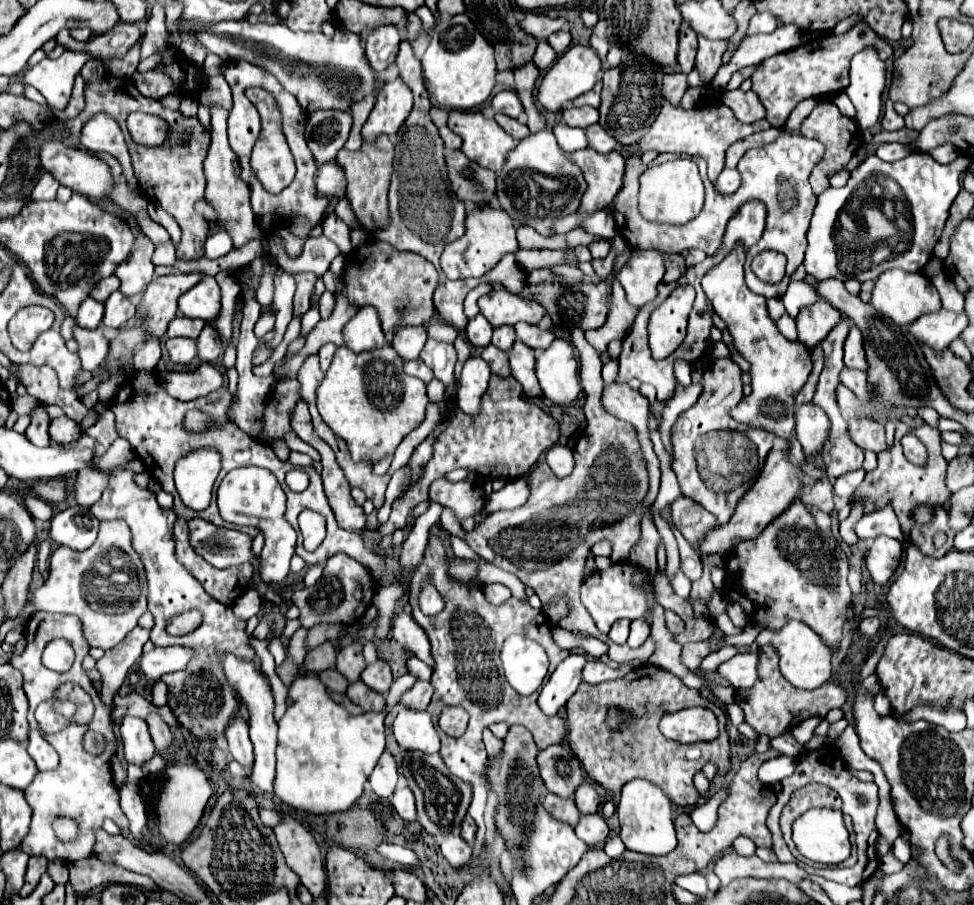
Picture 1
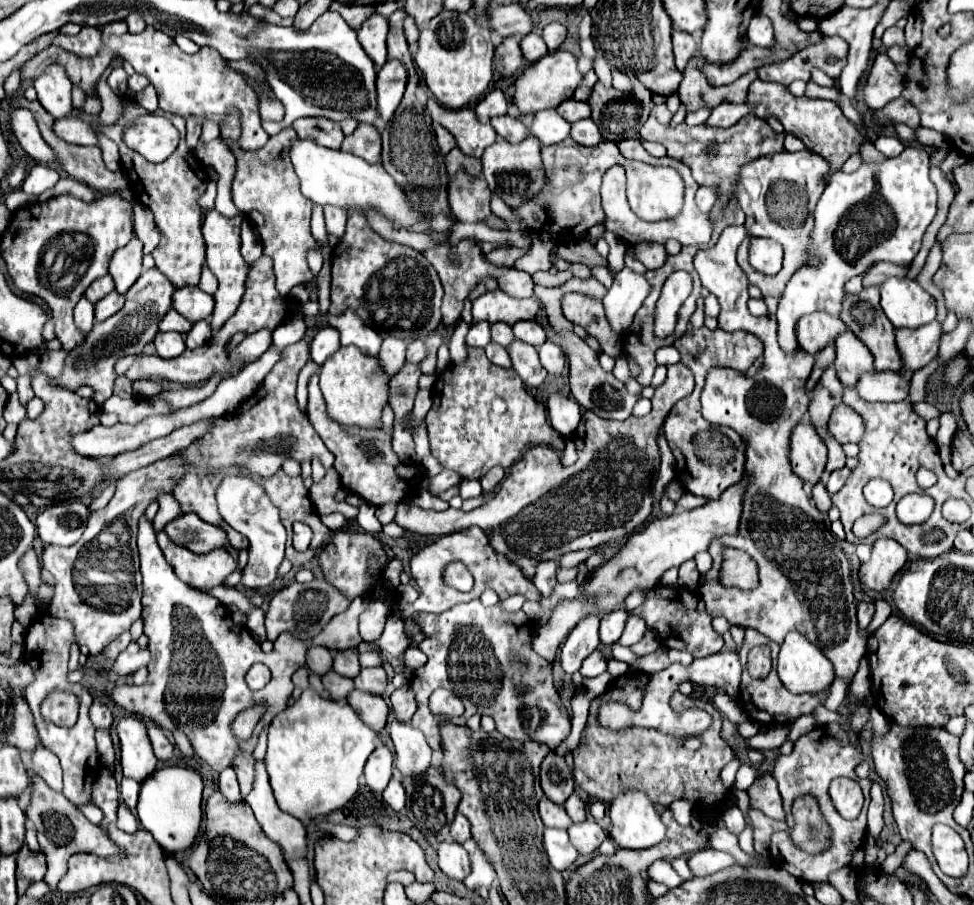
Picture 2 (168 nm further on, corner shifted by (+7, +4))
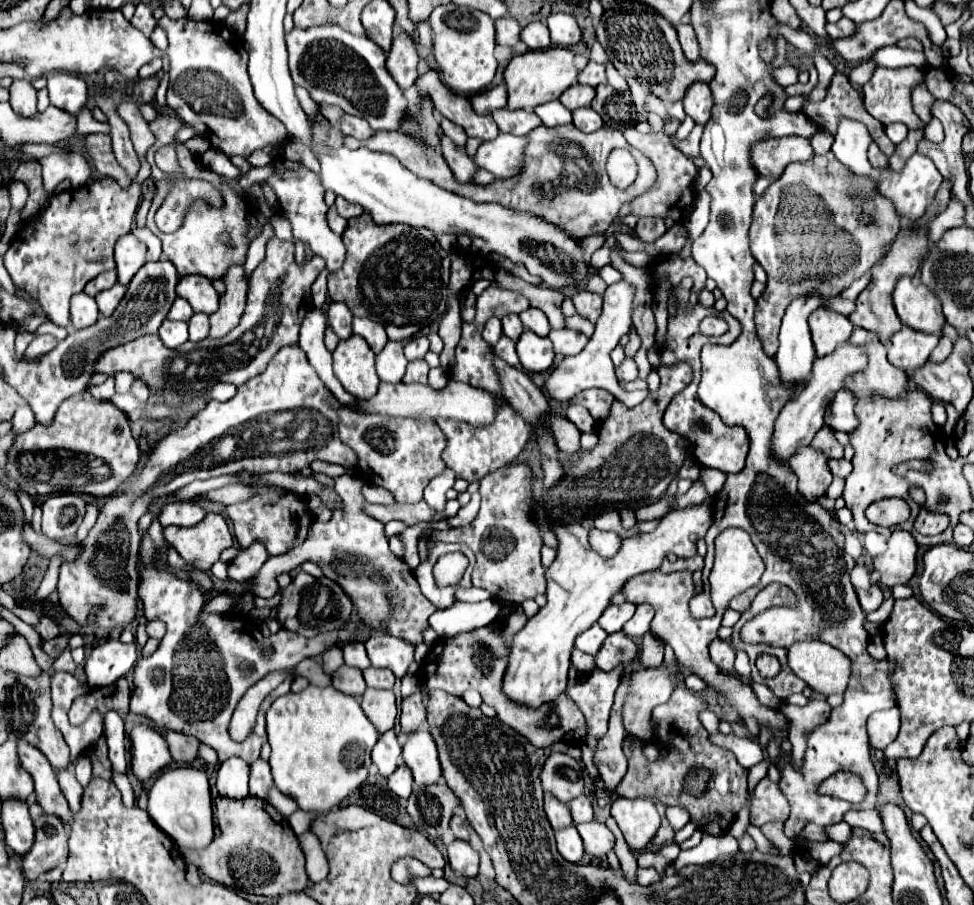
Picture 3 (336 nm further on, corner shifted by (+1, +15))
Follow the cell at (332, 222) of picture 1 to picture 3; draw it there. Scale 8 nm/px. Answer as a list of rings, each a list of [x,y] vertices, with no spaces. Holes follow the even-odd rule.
[[[337,197],[335,205],[337,205],[337,213],[339,213],[341,217],[345,217],[345,219],[351,219],[351,217],[359,217],[359,215],[363,213],[361,205],[351,205],[351,203],[349,203],[349,201],[345,201],[343,197]]]

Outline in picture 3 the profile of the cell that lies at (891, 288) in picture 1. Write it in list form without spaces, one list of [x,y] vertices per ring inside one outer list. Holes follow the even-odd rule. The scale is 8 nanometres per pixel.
[[[901,277],[893,291],[893,301],[897,315],[905,325],[921,333],[943,337],[945,315],[941,311],[941,301],[929,287],[911,277]]]

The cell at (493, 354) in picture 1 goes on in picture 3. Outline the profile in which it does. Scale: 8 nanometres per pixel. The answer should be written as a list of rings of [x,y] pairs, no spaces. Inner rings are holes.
[[[503,335],[503,337],[499,339],[499,343],[493,347],[493,351],[495,351],[501,359],[505,359],[509,365],[519,367],[519,357],[517,357],[517,353],[515,353],[515,343],[509,341],[509,337]]]

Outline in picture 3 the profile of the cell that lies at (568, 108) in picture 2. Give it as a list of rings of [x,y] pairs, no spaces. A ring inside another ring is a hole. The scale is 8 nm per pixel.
[[[571,85],[563,95],[561,95],[561,103],[569,109],[569,111],[575,111],[577,107],[585,107],[593,101],[595,97],[595,89],[589,87],[589,85]]]

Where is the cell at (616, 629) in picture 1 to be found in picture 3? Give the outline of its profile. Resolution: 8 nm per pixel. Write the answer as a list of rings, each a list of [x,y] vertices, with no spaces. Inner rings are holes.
[[[621,603],[621,605],[609,605],[609,609],[603,611],[603,615],[599,617],[599,625],[607,631],[607,633],[615,633],[621,631],[623,625],[633,617],[635,613],[635,605],[633,603]]]

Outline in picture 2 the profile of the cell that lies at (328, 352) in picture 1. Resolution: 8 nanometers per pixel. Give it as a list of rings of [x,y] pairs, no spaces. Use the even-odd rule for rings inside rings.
[[[327,326],[327,328],[323,328],[315,334],[315,338],[311,342],[311,358],[313,358],[315,364],[321,366],[333,352],[337,352],[341,348],[339,334],[335,334],[335,332],[337,330]]]

